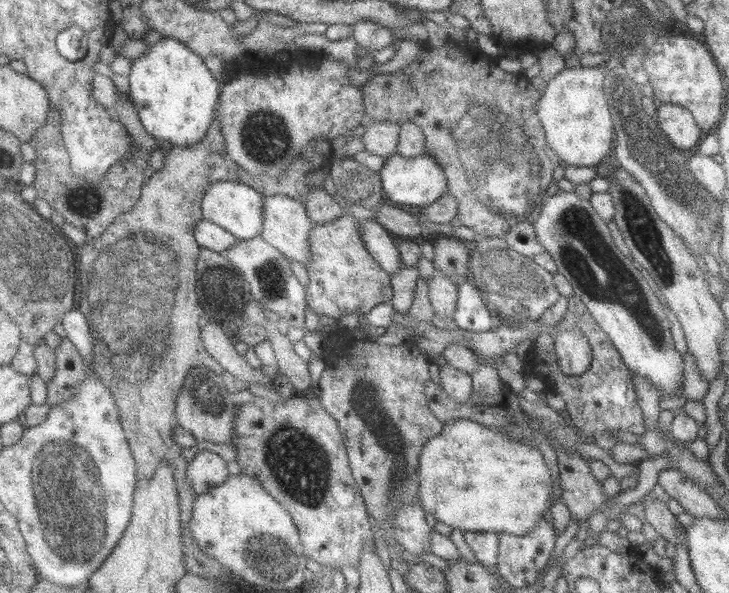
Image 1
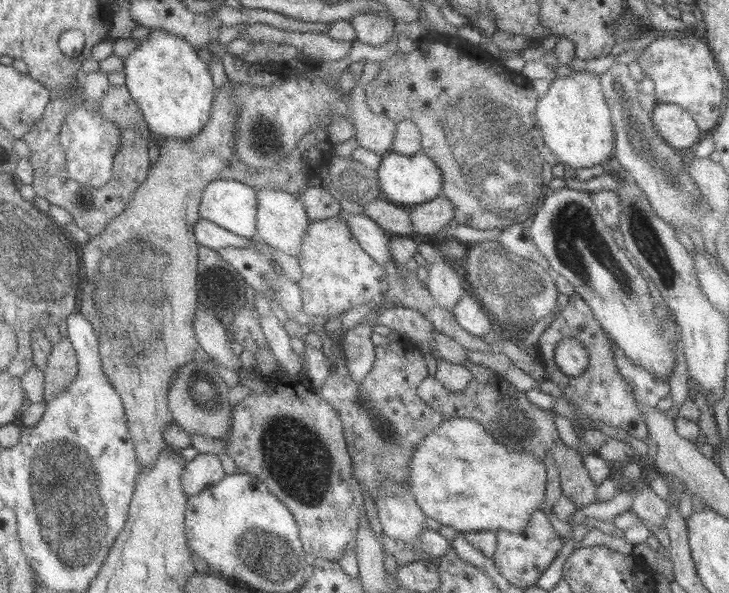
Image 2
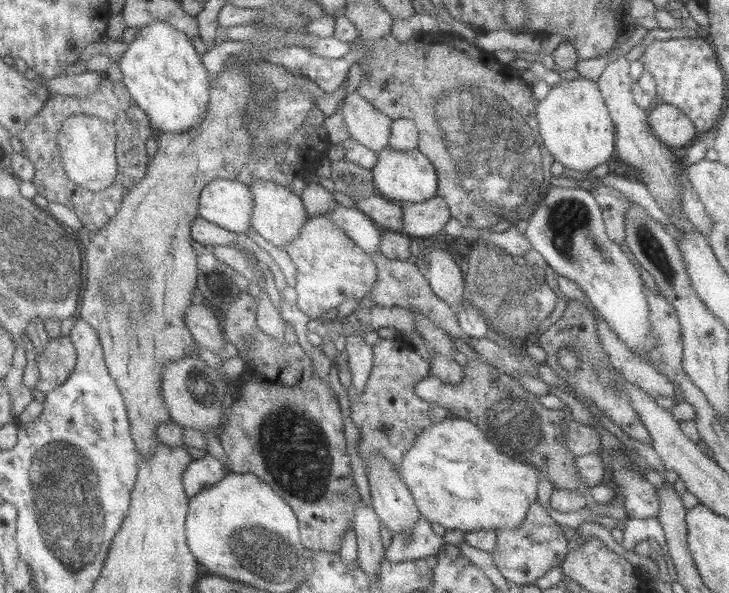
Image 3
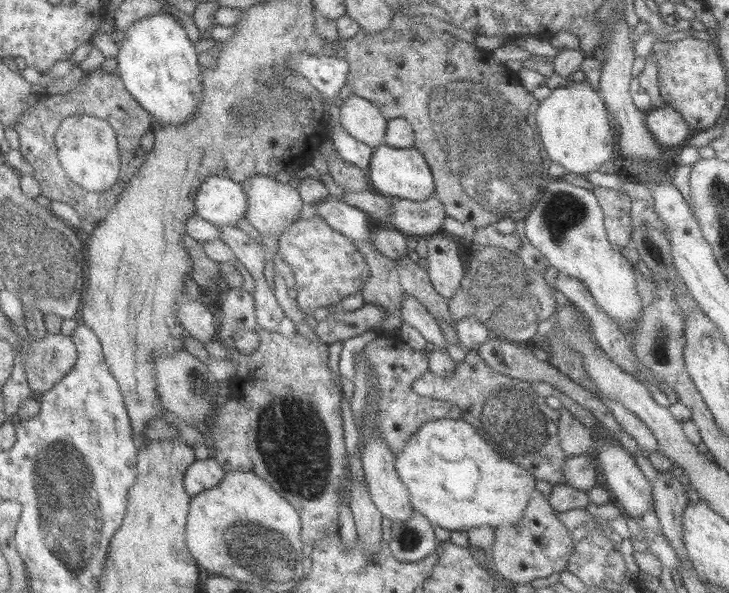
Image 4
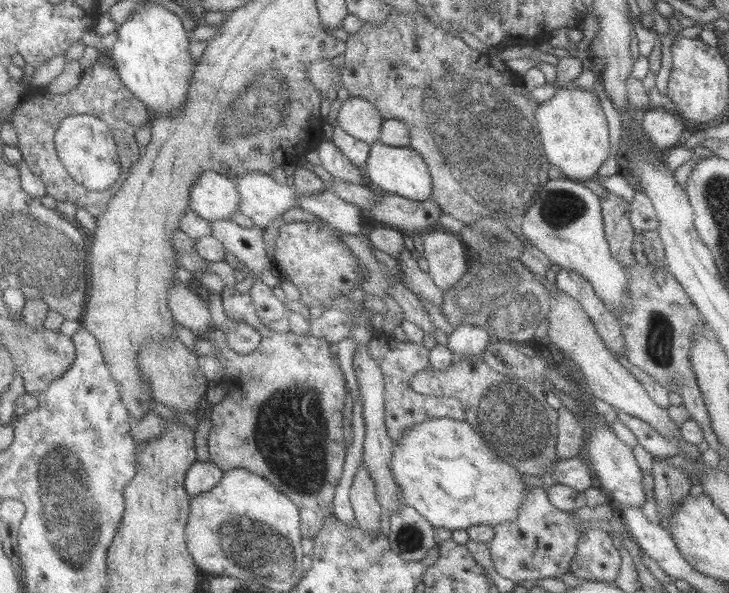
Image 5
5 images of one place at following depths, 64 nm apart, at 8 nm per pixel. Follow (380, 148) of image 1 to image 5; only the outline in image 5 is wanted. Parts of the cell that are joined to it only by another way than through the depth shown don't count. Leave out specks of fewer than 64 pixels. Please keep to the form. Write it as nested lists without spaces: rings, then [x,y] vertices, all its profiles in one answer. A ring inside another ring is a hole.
[[[350,96],[343,103],[338,116],[338,123],[356,138],[372,144],[382,140],[385,116],[375,102],[367,98]]]

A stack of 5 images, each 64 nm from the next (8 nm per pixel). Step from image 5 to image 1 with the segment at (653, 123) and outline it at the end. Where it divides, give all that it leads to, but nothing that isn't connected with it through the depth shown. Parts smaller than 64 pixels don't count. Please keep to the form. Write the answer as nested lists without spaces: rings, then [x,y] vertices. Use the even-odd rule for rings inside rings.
[[[658,102],[654,117],[660,130],[677,149],[688,150],[700,143],[701,128],[687,108]]]

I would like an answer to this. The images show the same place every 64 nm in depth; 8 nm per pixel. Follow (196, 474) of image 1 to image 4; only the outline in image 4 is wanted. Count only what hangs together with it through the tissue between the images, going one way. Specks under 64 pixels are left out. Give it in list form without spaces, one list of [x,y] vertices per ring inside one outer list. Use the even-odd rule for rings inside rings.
[[[214,456],[197,460],[187,472],[187,491],[193,497],[198,496],[206,490],[215,489],[226,477],[226,468]]]

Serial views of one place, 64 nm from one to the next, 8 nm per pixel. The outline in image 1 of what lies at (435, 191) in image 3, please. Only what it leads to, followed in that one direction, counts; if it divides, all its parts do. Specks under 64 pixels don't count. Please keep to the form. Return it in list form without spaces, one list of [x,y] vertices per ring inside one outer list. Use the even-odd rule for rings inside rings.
[[[398,153],[386,161],[381,174],[388,199],[393,204],[409,204],[420,208],[432,206],[446,194],[449,188],[447,174],[443,167],[440,166],[437,158],[428,154],[416,158],[404,158]]]

